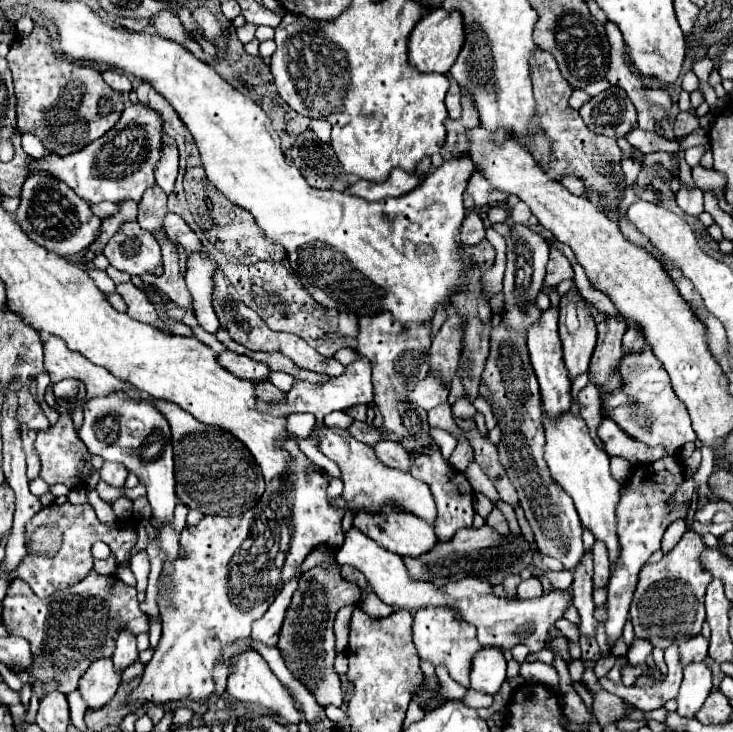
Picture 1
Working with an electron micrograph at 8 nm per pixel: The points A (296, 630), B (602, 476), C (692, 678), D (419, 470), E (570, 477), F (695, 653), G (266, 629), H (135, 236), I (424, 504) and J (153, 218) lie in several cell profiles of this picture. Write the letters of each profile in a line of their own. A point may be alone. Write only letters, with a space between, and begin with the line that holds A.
A
B E
C
D
F
G
H
I
J

